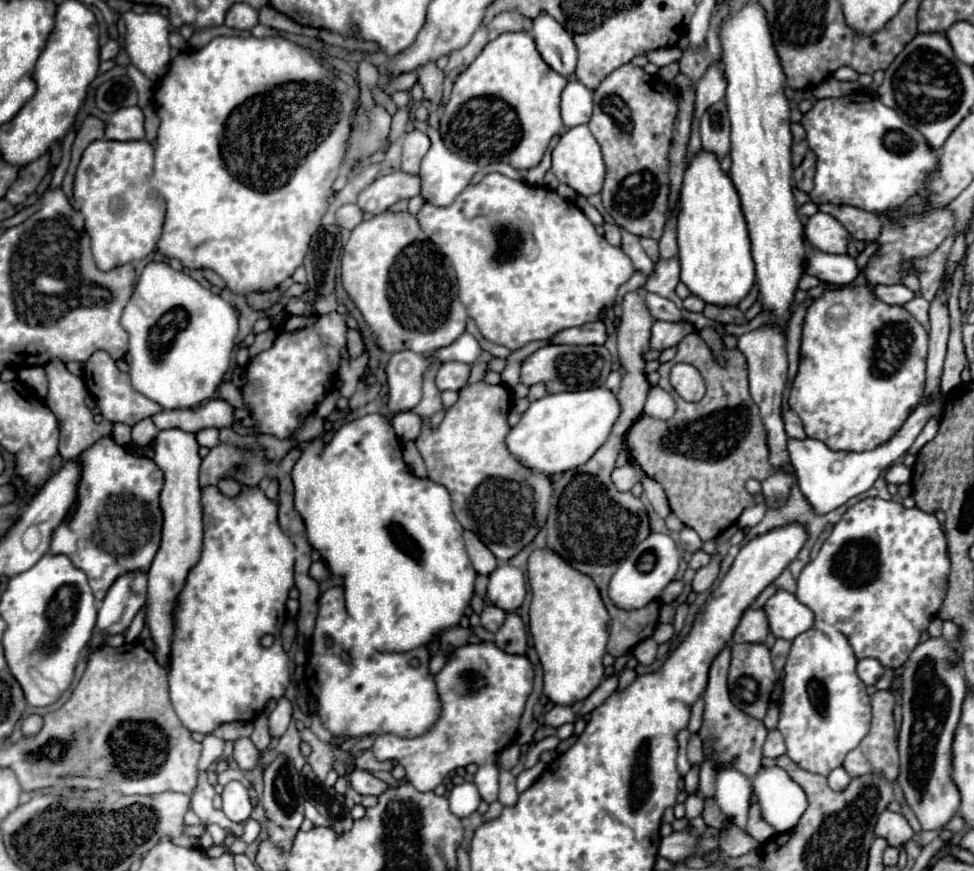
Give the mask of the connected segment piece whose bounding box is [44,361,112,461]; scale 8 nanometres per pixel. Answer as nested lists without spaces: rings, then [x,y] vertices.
[[[50,361],[46,367],[46,375],[48,375],[48,397],[46,397],[46,405],[50,407],[50,411],[56,415],[58,423],[60,423],[60,457],[62,461],[70,461],[76,459],[82,451],[86,451],[92,441],[98,441],[106,435],[110,435],[112,431],[112,423],[102,421],[102,423],[94,423],[92,419],[92,411],[86,407],[84,399],[88,395],[84,381],[78,375],[72,375],[70,371],[66,371],[66,365],[62,361]]]

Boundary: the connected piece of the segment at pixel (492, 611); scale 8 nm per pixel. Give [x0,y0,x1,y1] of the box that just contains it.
[480,605,506,633]

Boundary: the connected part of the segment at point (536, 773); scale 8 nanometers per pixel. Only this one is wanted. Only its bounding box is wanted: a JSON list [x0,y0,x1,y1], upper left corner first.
[518,761,544,793]

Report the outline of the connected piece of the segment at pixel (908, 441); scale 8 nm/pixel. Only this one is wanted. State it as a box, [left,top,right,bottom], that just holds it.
[788,395,944,513]

